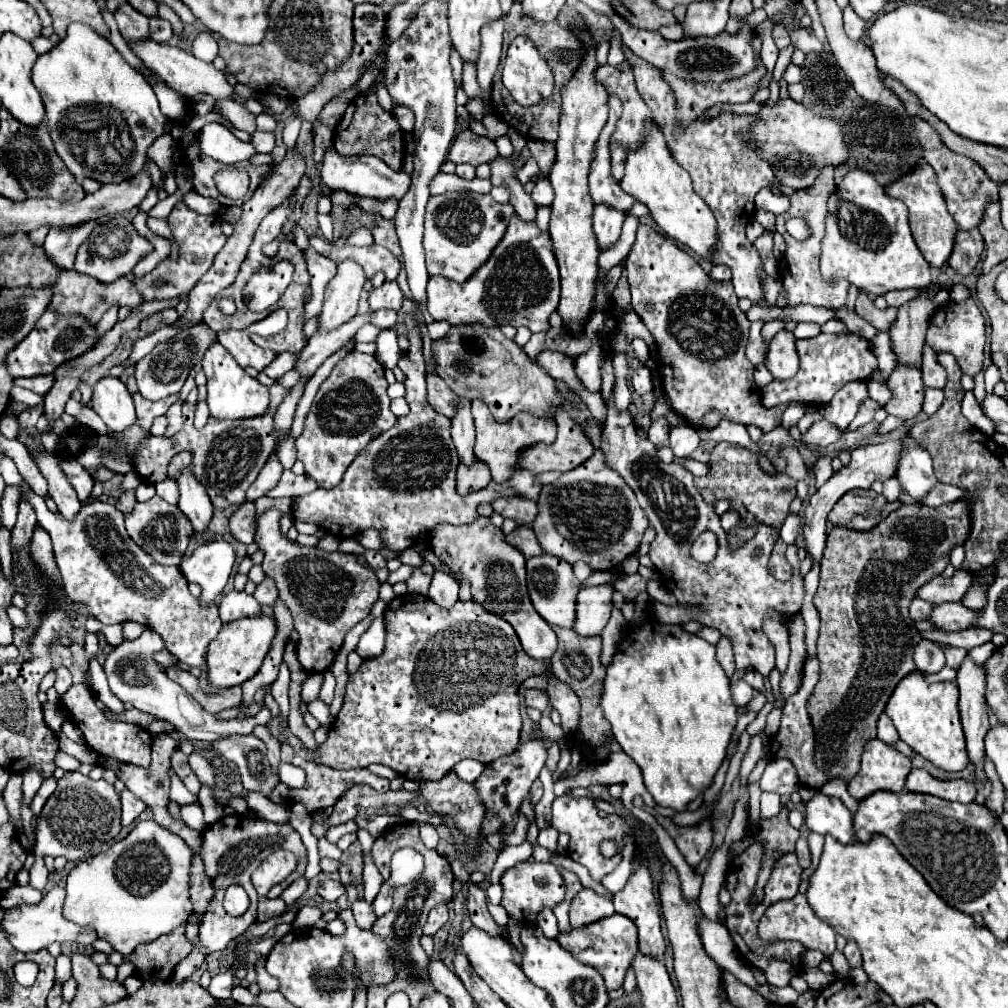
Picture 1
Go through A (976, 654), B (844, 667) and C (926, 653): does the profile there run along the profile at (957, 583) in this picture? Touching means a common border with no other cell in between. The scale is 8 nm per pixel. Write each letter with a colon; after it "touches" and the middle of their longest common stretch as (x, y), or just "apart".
A: apart
B: touches (927, 582)
C: apart

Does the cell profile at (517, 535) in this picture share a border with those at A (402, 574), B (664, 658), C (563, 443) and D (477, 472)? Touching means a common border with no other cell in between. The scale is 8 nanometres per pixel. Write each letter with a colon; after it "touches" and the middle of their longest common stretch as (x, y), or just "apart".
A: apart
B: apart
C: apart
D: apart

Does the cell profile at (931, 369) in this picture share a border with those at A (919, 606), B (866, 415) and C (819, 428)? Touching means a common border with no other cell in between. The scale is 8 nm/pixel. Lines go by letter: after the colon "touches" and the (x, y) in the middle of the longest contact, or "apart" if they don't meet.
A: apart
B: apart
C: apart

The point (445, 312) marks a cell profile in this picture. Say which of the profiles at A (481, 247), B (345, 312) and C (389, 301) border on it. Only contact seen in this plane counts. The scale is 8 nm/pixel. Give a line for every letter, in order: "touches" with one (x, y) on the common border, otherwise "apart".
A: touches (482, 263)
B: apart
C: apart

